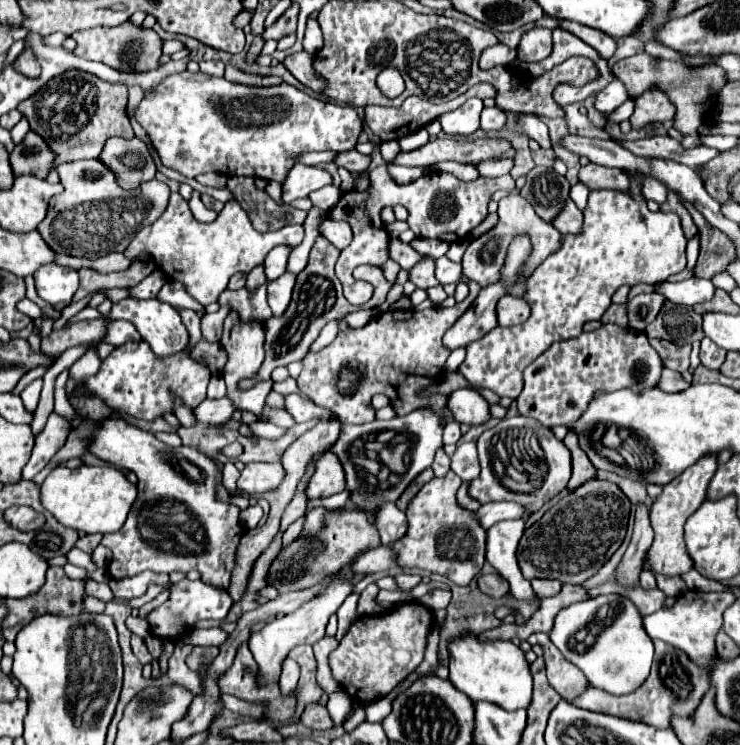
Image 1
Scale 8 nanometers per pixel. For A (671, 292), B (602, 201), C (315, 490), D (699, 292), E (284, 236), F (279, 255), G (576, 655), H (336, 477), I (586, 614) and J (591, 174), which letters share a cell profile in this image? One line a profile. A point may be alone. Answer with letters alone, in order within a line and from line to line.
A D
B
C H
E
F
G I
J

